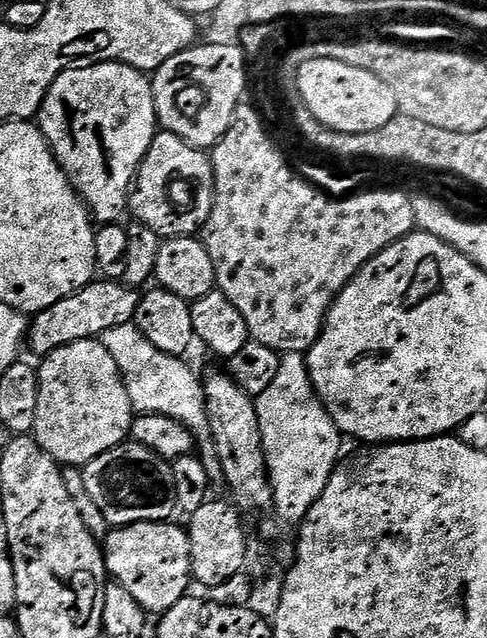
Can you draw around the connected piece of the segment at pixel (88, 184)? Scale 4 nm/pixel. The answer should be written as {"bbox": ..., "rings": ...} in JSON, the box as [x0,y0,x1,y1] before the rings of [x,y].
{"bbox":[37,61,159,225],"rings":[[[118,61],[68,67],[47,90],[37,116],[37,126],[51,146],[55,160],[71,178],[80,199],[87,204],[94,222],[99,225],[119,223],[122,215],[128,214],[135,176],[139,174],[141,161],[145,153],[149,153],[159,127],[151,79],[128,63]]]}

